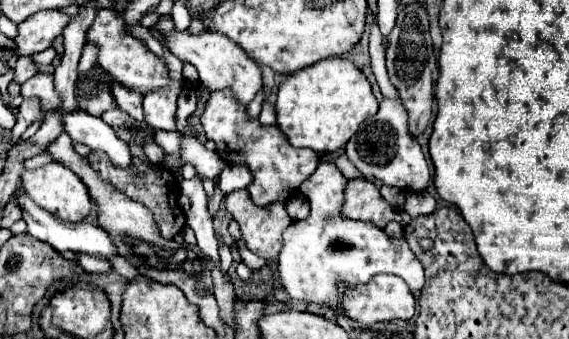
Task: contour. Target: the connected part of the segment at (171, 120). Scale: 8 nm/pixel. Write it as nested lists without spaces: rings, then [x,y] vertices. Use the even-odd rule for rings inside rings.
[[[173,55],[173,65],[175,69],[171,69],[171,89],[161,89],[161,91],[155,91],[155,93],[147,93],[147,97],[143,99],[143,117],[145,121],[153,127],[153,129],[163,129],[163,131],[177,131],[177,119],[175,119],[175,113],[177,113],[177,97],[181,93],[181,81],[183,81],[183,63]]]

